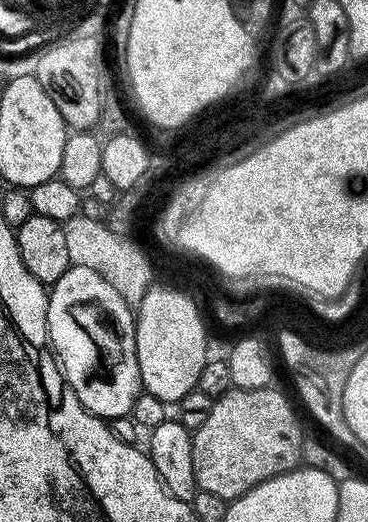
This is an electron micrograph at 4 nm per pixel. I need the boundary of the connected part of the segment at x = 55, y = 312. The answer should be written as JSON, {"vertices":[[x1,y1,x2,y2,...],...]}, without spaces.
{"vertices":[[72,266,68,272,61,274,59,281,50,285,47,297,47,339,59,361,63,379,84,408,108,422,130,416,135,400,141,395,135,317,132,305,121,298,119,291,105,282,101,274,85,266]]}

